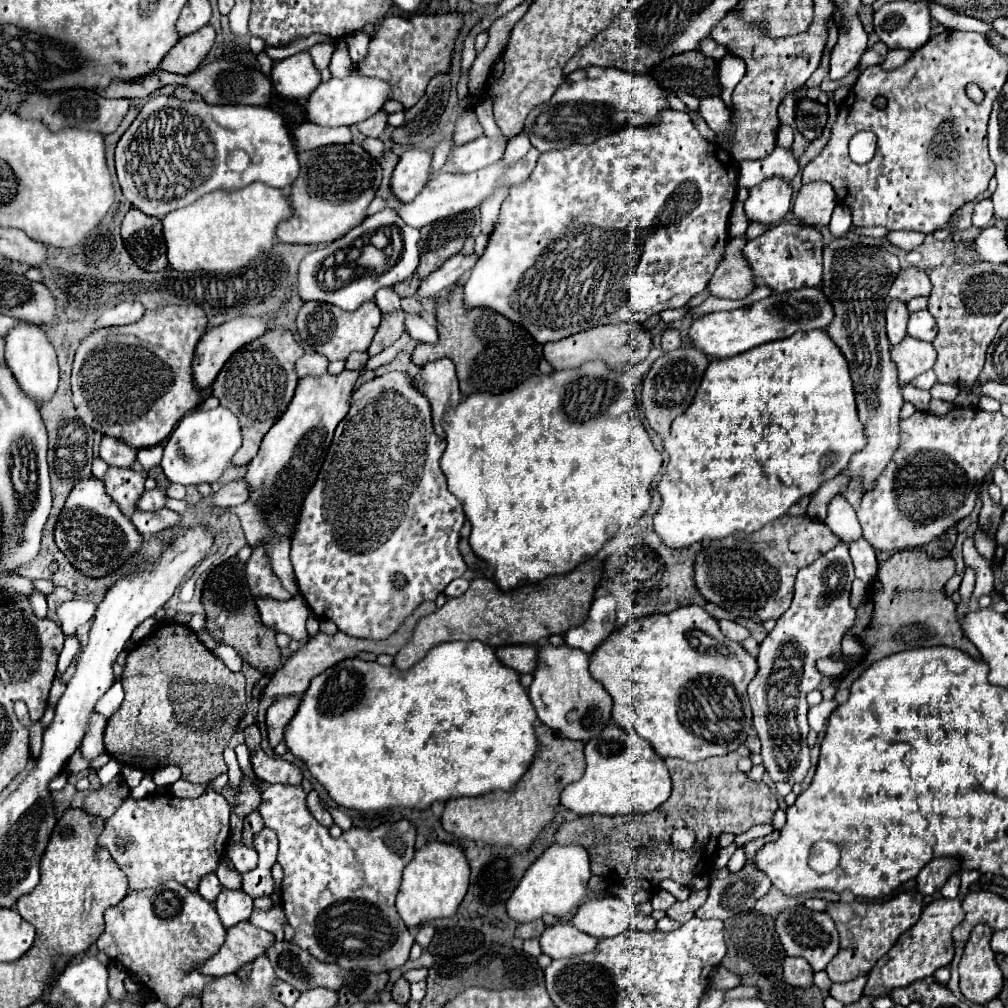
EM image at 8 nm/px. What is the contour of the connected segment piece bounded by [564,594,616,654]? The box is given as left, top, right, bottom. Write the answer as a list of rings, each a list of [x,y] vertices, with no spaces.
[[[612,594],[600,596],[594,600],[588,620],[564,634],[564,640],[570,648],[578,648],[586,654],[592,654],[610,632],[616,630],[616,600]]]

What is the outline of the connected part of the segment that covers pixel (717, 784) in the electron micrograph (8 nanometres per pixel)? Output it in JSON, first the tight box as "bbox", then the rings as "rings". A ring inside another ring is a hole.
{"bbox":[554,752,778,890],"rings":[[[728,752],[728,754],[724,754],[724,756],[712,756],[712,758],[708,758],[708,760],[700,760],[700,762],[696,762],[696,764],[686,762],[686,760],[666,758],[664,762],[666,762],[666,766],[670,768],[670,774],[672,774],[672,796],[670,796],[670,800],[668,800],[668,802],[660,804],[660,808],[656,808],[656,810],[652,810],[652,812],[648,812],[648,814],[644,814],[644,816],[578,816],[578,818],[574,818],[574,820],[564,822],[564,824],[556,830],[556,836],[554,836],[554,838],[556,838],[556,842],[558,842],[558,844],[580,844],[580,846],[584,846],[584,848],[588,850],[588,854],[590,854],[592,874],[598,874],[598,876],[618,874],[618,876],[628,876],[628,878],[632,878],[632,880],[650,880],[650,882],[636,882],[636,884],[638,884],[638,886],[642,886],[644,890],[656,890],[656,888],[658,888],[658,884],[660,884],[660,880],[664,880],[664,878],[672,878],[674,882],[678,882],[678,884],[686,886],[686,884],[692,880],[692,876],[694,876],[694,874],[700,874],[700,872],[698,872],[700,862],[708,864],[708,860],[710,860],[708,856],[710,856],[712,852],[716,852],[716,842],[718,842],[718,836],[720,836],[720,834],[728,832],[737,836],[742,834],[742,832],[746,832],[746,830],[750,830],[750,828],[752,828],[752,826],[756,826],[756,824],[772,824],[772,818],[774,818],[776,810],[778,810],[778,798],[776,798],[776,792],[774,792],[774,790],[770,790],[764,782],[758,782],[758,784],[756,784],[756,782],[750,782],[750,780],[746,778],[746,774],[744,774],[744,772],[740,772],[740,770],[738,770],[738,766],[736,766],[738,758],[740,758],[740,754],[738,754],[738,752]],[[682,826],[686,826],[686,828],[694,830],[694,834],[696,834],[696,842],[694,842],[694,846],[692,846],[690,850],[676,850],[676,848],[672,848],[672,844],[670,844],[672,830],[682,828]]]}

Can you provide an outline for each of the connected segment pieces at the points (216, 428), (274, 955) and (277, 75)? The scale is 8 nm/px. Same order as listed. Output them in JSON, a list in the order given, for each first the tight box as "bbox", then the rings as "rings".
[{"bbox":[162,408,242,484],"rings":[[[214,408],[208,412],[192,410],[188,412],[176,430],[168,436],[164,454],[162,454],[162,470],[170,482],[176,484],[200,484],[200,482],[216,482],[222,472],[230,466],[232,456],[242,444],[238,418],[228,408]]]},{"bbox":[266,940,344,992],"rings":[[[286,940],[274,942],[268,948],[266,956],[272,962],[276,976],[292,984],[298,992],[306,992],[318,986],[340,990],[344,982],[340,978],[340,968],[336,964],[324,964],[316,960],[310,952],[304,952],[302,948]]]},{"bbox":[272,52,320,98],"rings":[[[298,52],[274,64],[272,84],[276,92],[286,98],[308,98],[320,84],[320,70],[308,52]]]}]

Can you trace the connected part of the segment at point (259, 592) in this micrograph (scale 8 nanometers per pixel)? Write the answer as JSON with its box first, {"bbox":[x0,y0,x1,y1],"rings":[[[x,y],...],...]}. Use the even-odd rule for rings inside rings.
{"bbox":[246,546,292,600],"rings":[[[256,546],[252,552],[252,558],[246,564],[246,580],[250,586],[250,592],[258,596],[270,596],[276,600],[288,600],[292,594],[280,584],[276,574],[270,568],[270,560],[266,556],[264,546]]]}

